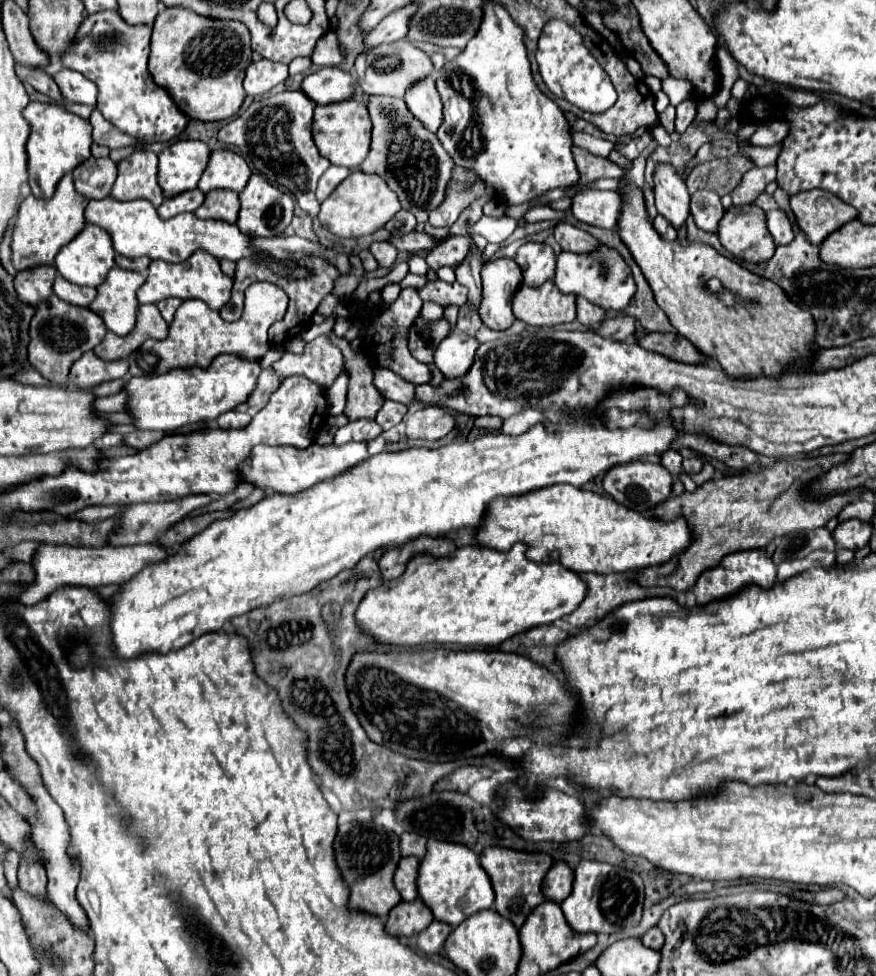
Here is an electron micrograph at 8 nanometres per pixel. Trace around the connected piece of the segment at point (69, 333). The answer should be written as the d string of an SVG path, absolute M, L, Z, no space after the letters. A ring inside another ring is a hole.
M55 295L49 297L47 301L37 305L37 313L31 319L31 343L29 343L29 363L31 367L35 367L49 383L53 383L55 387L67 385L67 375L71 365L87 351L91 351L93 347L97 347L103 337L105 337L105 323L99 315L95 315L93 311L89 311L87 307L75 307L69 303L63 303L61 299L57 299ZM53 367L61 369L61 375L57 377L53 373Z

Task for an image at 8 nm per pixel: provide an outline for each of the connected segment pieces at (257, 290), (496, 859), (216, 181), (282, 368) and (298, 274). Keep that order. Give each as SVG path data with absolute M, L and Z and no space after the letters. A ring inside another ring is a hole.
M253 283L245 291L245 313L239 321L227 323L217 311L205 307L199 299L183 301L169 327L169 335L161 341L147 339L137 351L129 355L129 377L157 377L171 369L209 367L221 353L239 353L249 359L261 359L269 351L267 329L279 321L287 311L287 295L273 283Z
M487 847L479 855L481 867L489 873L493 891L495 891L495 903L493 909L499 911L505 919L513 921L515 927L521 927L527 919L527 915L545 901L545 895L541 891L543 877L547 875L549 867L553 865L553 859L547 853L529 853L529 851L515 851L505 847Z
M215 149L211 151L205 175L201 175L199 179L199 189L203 193L211 189L231 189L239 193L247 185L249 175L251 169L243 157L239 157L229 149Z
M321 335L307 343L301 355L283 353L283 357L273 363L273 367L277 373L281 373L281 377L305 375L327 389L343 369L343 355L335 345L329 343L327 335Z
M113 197L105 199L91 199L85 209L85 219L93 225L99 225L107 229L113 237L115 251L125 257L151 257L151 259L163 259L169 263L181 263L189 259L197 249L209 251L217 259L227 261L239 261L239 259L253 259L261 265L269 267L273 273L281 275L283 279L307 279L311 271L307 267L287 267L281 261L277 261L271 255L265 255L263 251L257 251L253 247L253 235L243 233L235 223L227 221L213 221L213 219L197 219L193 213L181 213L171 219L161 219L157 215L157 209L147 203L145 199L137 201L117 201ZM261 257L261 259L257 259Z

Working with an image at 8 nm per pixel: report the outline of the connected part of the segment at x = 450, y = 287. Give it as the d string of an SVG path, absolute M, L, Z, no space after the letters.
M435 281L435 283L427 283L425 287L417 289L417 293L421 295L421 301L435 301L439 303L443 309L455 305L455 307L463 307L467 301L467 289L463 285L455 283L445 283L445 281Z

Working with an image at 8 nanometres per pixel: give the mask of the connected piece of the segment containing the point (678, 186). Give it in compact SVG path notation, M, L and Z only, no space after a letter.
M661 165L655 171L653 191L657 211L679 231L689 217L689 191L683 177L671 165Z

